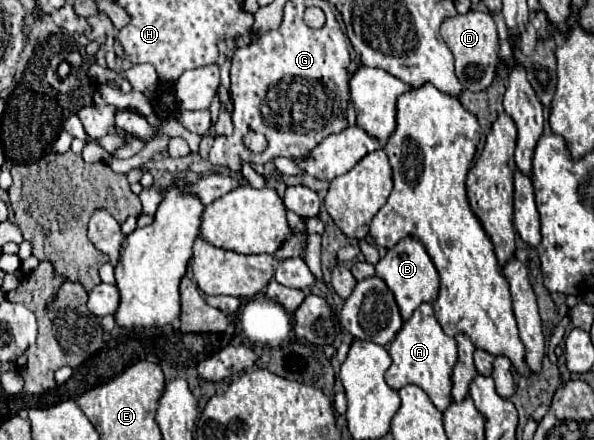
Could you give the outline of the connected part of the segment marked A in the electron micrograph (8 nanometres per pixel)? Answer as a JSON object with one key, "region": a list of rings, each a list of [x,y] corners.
{"region":[[[421,304],[413,312],[413,316],[395,336],[395,340],[387,346],[387,352],[393,364],[385,374],[385,382],[393,390],[401,390],[407,384],[415,384],[427,392],[437,410],[443,412],[451,404],[451,374],[457,362],[457,344],[451,336],[443,332],[439,322],[435,320],[431,304]]]}

